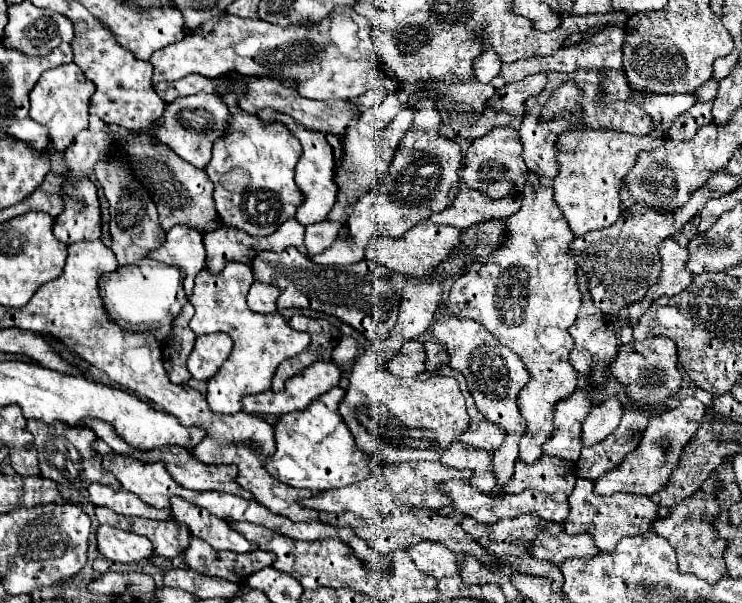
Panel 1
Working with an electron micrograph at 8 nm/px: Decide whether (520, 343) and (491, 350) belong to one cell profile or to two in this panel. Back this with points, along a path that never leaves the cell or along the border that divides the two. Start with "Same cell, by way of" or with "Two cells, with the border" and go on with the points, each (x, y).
Two cells, with the border (467, 319), (486, 326), (489, 332), (498, 338), (499, 342), (502, 342), (509, 350), (512, 350), (521, 358), (526, 369), (529, 371), (529, 382)

